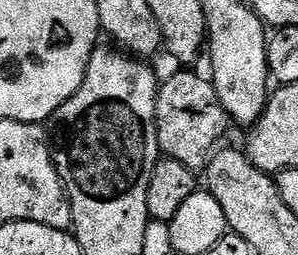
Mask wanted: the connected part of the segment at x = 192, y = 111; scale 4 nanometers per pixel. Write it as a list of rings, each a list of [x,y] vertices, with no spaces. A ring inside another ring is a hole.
[[[175,74],[159,88],[157,100],[157,140],[166,157],[181,160],[189,169],[203,172],[216,153],[223,133],[229,127],[227,109],[223,107],[210,77],[199,74]]]

